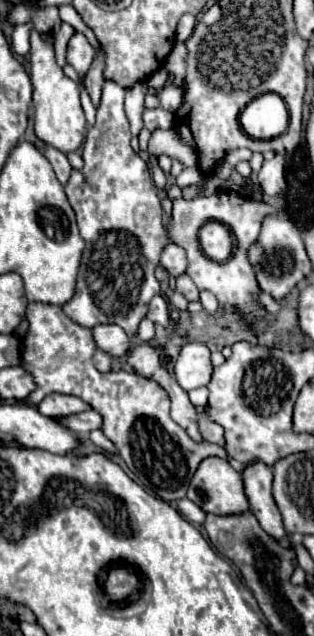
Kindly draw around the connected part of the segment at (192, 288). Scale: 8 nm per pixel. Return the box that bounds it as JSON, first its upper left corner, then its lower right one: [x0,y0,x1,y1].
[177,274,199,302]

